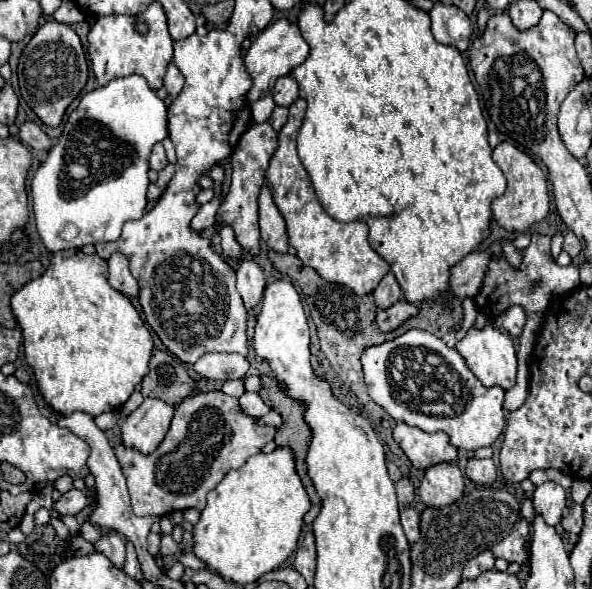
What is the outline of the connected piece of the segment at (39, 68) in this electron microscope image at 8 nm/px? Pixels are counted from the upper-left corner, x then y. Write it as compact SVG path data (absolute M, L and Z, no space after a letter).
M56 20L42 24L28 46L22 50L18 62L18 80L22 98L28 102L28 106L46 126L56 128L62 122L66 108L74 102L88 80L86 56L78 34L68 24L60 24Z

